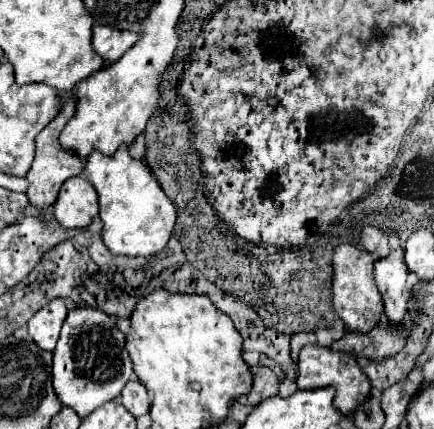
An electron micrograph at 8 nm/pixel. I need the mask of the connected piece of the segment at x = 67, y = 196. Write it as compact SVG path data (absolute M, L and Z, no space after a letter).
M76 175L64 181L58 199L52 205L56 221L66 229L84 229L98 213L98 197L84 177Z

